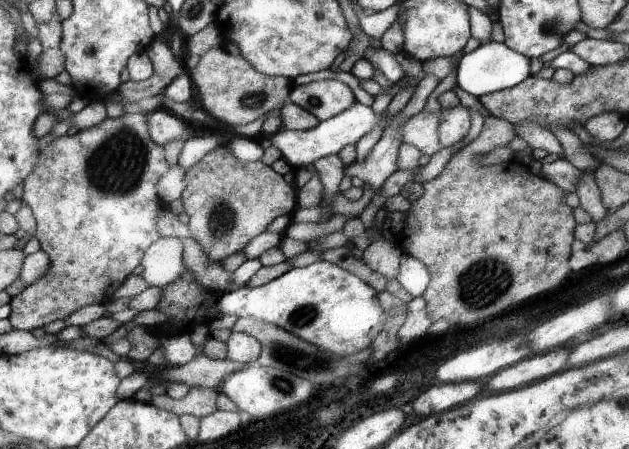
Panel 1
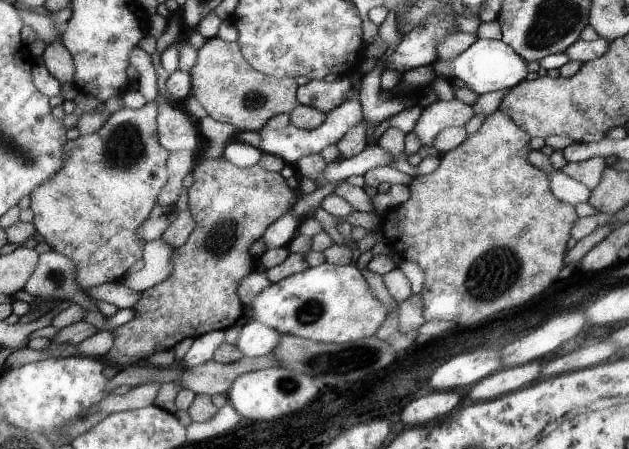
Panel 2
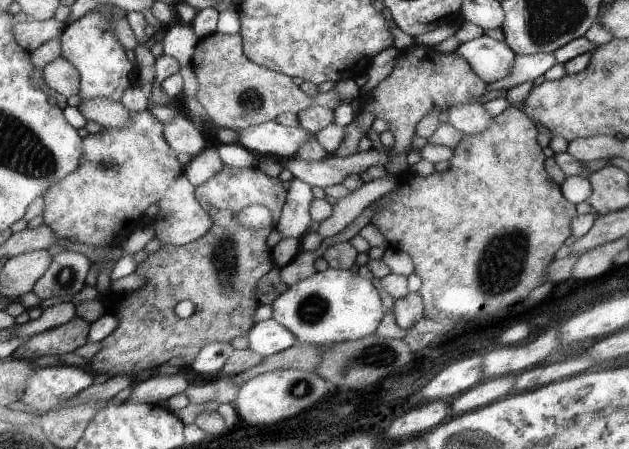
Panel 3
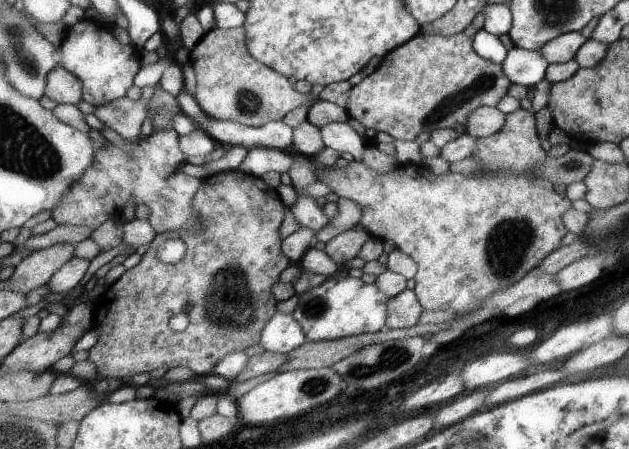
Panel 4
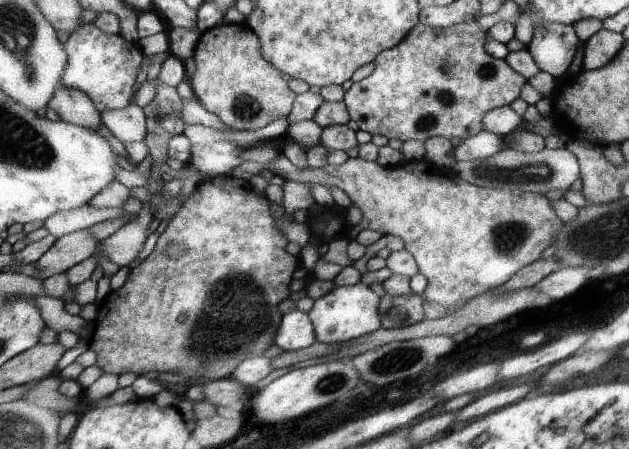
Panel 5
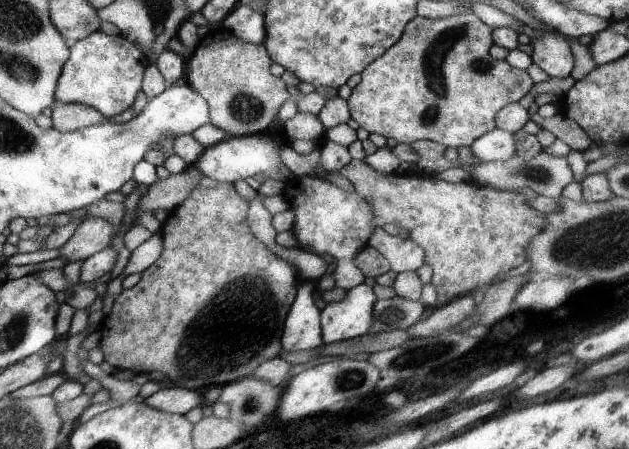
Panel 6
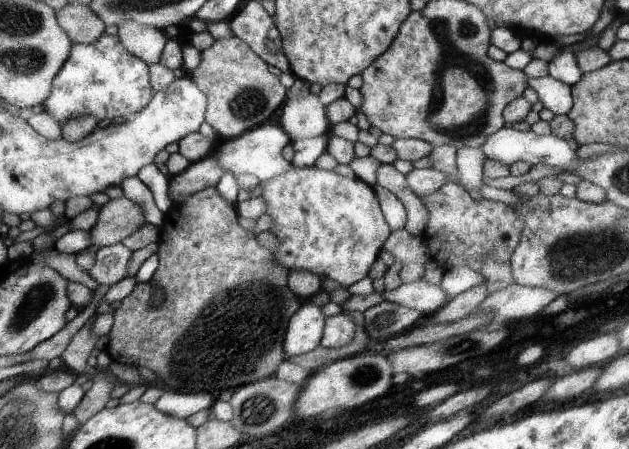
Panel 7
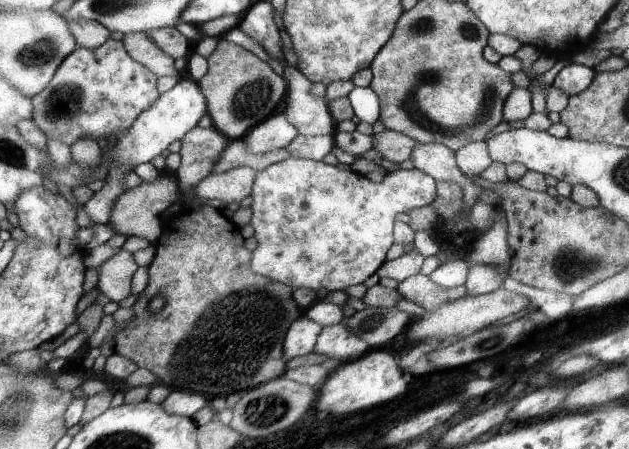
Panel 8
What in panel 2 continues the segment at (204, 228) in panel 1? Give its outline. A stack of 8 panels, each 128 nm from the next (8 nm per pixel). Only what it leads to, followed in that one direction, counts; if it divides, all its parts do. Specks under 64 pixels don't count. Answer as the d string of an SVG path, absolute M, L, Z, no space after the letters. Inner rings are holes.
M223 156L221 158L208 161L202 160L202 162L196 163L194 169L191 172L190 178L193 178L193 182L188 190L189 210L193 213L194 219L197 223L197 228L189 236L188 240L178 248L178 250L173 251L172 264L174 264L174 268L172 268L172 274L170 274L168 278L163 279L160 284L154 285L152 288L141 292L142 296L140 296L140 300L136 302L136 306L133 308L134 320L130 320L128 324L120 325L111 331L114 335L114 344L112 348L110 348L110 350L103 356L106 364L113 365L117 368L125 368L128 365L140 362L140 360L146 360L146 358L150 358L150 356L152 356L152 354L156 354L156 352L162 352L162 350L170 350L170 348L174 349L176 344L185 338L195 339L202 337L203 334L206 334L209 331L226 330L228 329L228 326L232 326L234 322L237 322L241 317L243 317L245 315L245 305L240 300L240 296L238 296L238 286L240 286L242 278L246 278L248 274L255 271L255 261L259 259L252 258L252 256L248 254L248 250L250 250L252 243L256 242L256 240L259 240L276 221L279 221L279 219L283 217L283 215L290 208L292 208L292 204L296 202L296 196L294 196L294 192L288 188L286 180L280 176L280 173L268 172L263 170L259 165L252 166L251 168L240 169L234 164L228 162L227 159L224 159Z

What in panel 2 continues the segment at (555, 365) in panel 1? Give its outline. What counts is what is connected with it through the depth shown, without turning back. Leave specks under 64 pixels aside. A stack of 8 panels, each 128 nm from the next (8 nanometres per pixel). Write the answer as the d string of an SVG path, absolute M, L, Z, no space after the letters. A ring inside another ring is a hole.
M532 360L512 368L504 368L489 374L486 378L479 380L476 386L472 386L472 390L468 392L468 400L476 402L476 400L492 400L498 398L502 394L514 392L522 386L526 386L528 382L536 380L538 372L542 370L542 360Z

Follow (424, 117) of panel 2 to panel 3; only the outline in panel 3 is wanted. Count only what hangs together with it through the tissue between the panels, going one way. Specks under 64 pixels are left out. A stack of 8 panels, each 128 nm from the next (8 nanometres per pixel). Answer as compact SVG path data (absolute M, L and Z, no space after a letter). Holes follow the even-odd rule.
M483 104L450 106L441 117L444 122L454 125L465 135L484 132L491 125L492 118Z

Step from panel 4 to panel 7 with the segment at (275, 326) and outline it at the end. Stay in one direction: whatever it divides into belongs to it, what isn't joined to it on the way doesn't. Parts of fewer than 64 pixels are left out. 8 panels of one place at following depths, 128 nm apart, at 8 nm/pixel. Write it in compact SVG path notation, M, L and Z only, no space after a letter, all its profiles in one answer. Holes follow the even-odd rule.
M310 300L300 306L291 318L284 340L284 350L287 356L304 354L314 350L322 340L326 316L320 306Z

